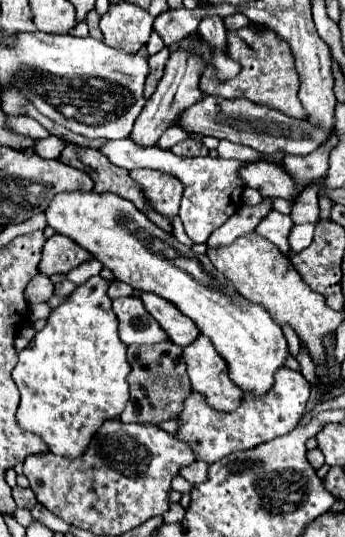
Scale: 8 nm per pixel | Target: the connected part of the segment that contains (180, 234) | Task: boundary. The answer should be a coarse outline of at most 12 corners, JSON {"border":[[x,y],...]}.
{"border":[[179,216],[173,221],[173,232],[180,243],[191,248],[194,243],[185,233]]}

